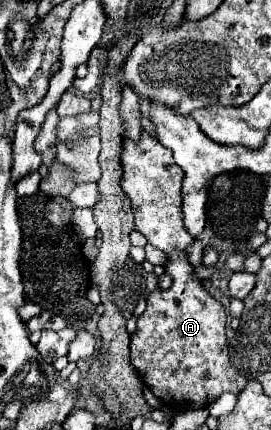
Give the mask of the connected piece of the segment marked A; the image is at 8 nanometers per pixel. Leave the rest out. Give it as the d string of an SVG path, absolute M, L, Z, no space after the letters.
M141 132L139 144L125 140L121 164L121 188L131 198L135 230L139 230L151 246L165 252L167 264L163 270L173 280L171 288L161 290L157 286L149 294L147 310L139 316L137 330L131 334L129 360L143 384L149 386L151 392L173 412L205 408L223 392L241 392L241 388L247 384L247 378L229 366L225 308L207 294L201 280L195 276L193 264L187 258L187 248L195 242L195 238L183 224L183 172L175 164L169 148L153 140L147 132Z

